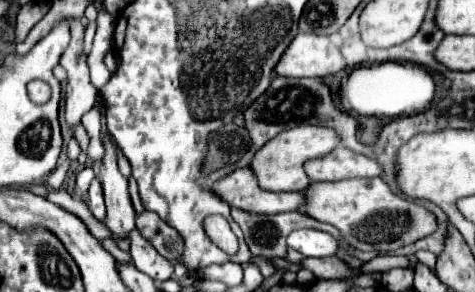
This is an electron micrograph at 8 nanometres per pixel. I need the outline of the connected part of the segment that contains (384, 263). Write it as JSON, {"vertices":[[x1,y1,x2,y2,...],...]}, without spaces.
{"vertices":[[379,255,359,267,360,274,383,273,393,268,410,268,408,259,404,256]]}

